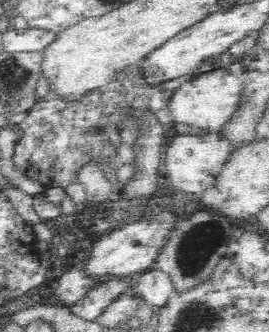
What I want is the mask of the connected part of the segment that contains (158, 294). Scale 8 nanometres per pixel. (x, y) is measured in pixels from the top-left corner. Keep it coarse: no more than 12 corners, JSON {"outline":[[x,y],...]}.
{"outline":[[152,267],[134,277],[131,292],[155,309],[177,293],[171,277]]}

